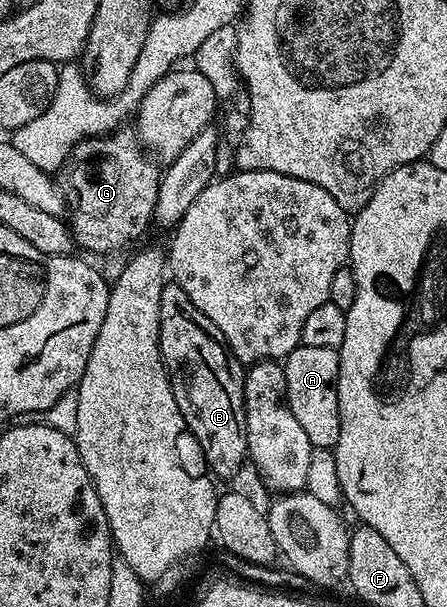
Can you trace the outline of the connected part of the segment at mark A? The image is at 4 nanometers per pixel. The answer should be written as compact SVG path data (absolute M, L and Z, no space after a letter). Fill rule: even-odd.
M305 344L297 346L282 362L285 371L285 387L287 388L287 406L293 411L297 423L309 435L309 443L317 449L334 450L337 439L341 435L341 419L339 418L339 400L337 399L337 383L339 382L339 350L329 347L309 347Z

